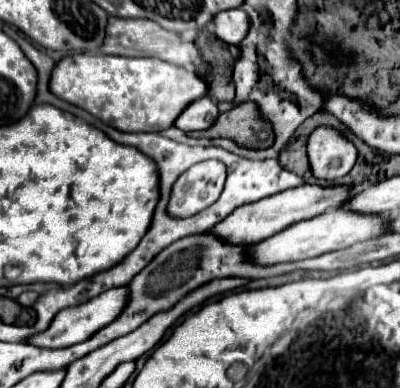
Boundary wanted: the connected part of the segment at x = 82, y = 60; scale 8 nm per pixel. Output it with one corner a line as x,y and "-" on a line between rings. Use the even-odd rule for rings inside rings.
68,55
60,63
56,63
52,77
50,77
50,91
88,111
90,115
98,117
106,125
112,125
120,131
164,131
174,125
178,115
196,99
204,97
208,85
192,71
164,63
160,59
130,59
130,57
116,57
116,55

